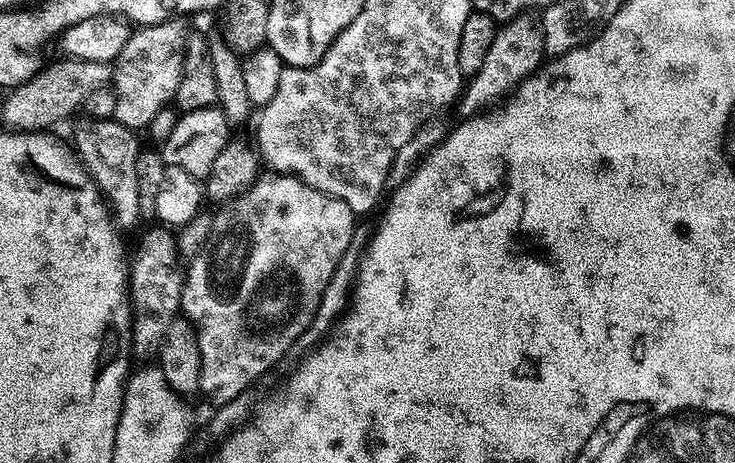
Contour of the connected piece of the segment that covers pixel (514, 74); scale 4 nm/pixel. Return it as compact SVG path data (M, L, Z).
M517 18L497 27L494 43L490 46L489 53L486 54L486 62L482 62L482 70L478 70L475 76L467 81L459 97L458 109L460 108L461 117L471 118L491 109L497 102L511 96L545 63L544 32L534 21L528 19Z

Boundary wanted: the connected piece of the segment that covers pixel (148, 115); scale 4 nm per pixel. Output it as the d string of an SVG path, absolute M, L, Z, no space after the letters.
M133 31L126 46L120 51L119 58L114 61L114 85L116 84L114 119L133 130L147 129L148 123L158 113L165 111L166 106L173 103L176 95L178 48L156 32L159 31Z

